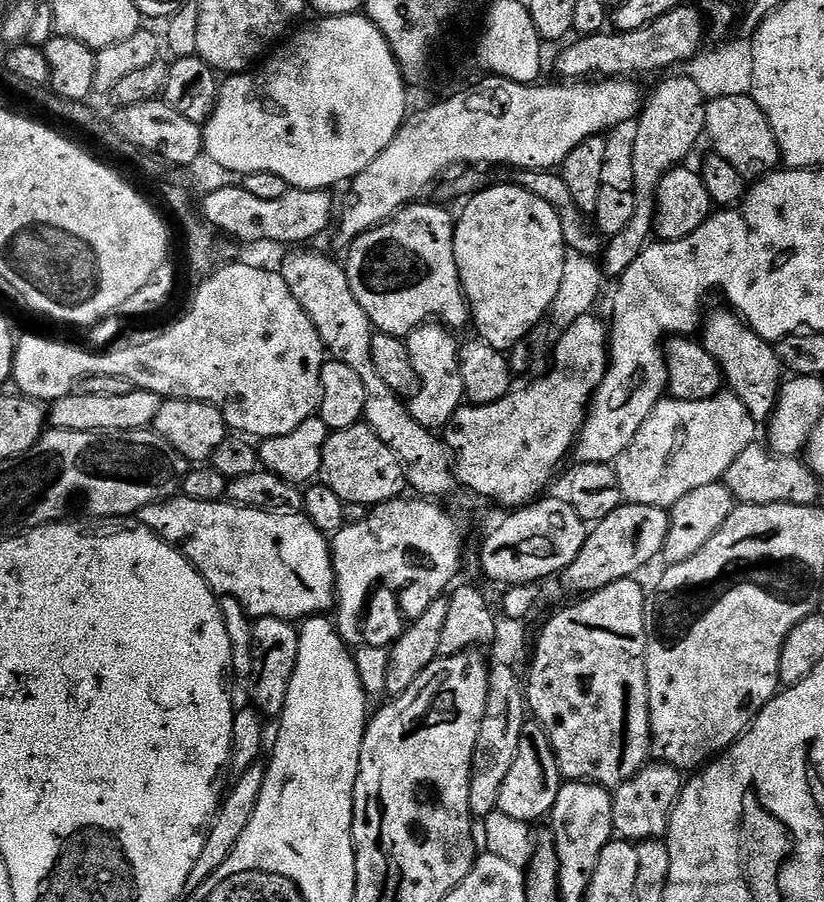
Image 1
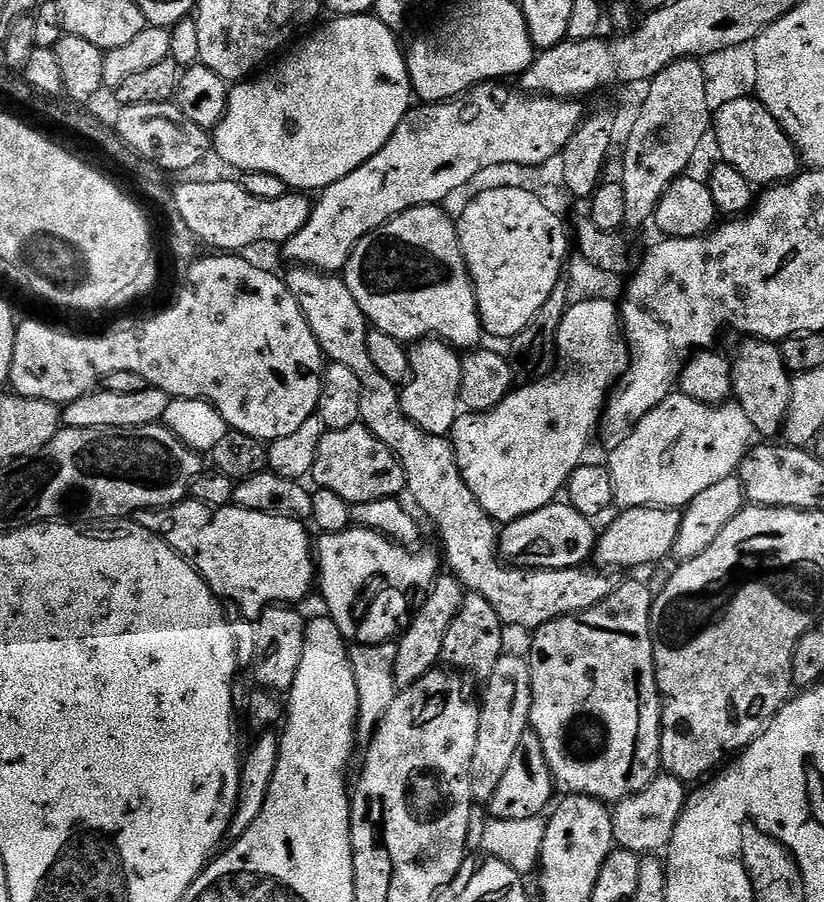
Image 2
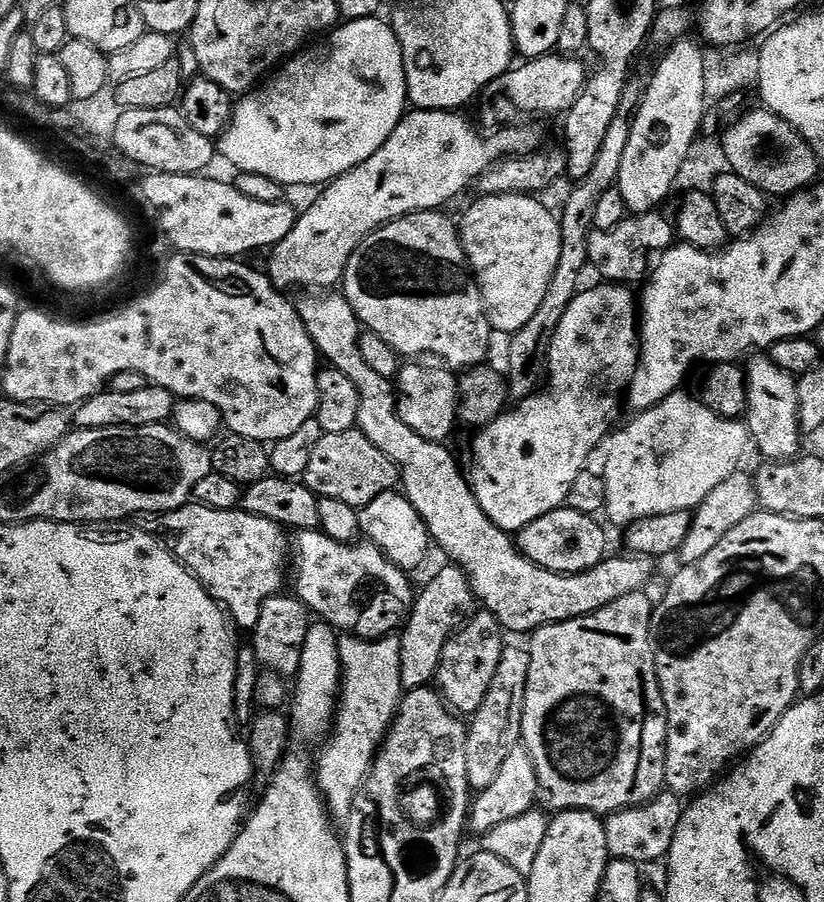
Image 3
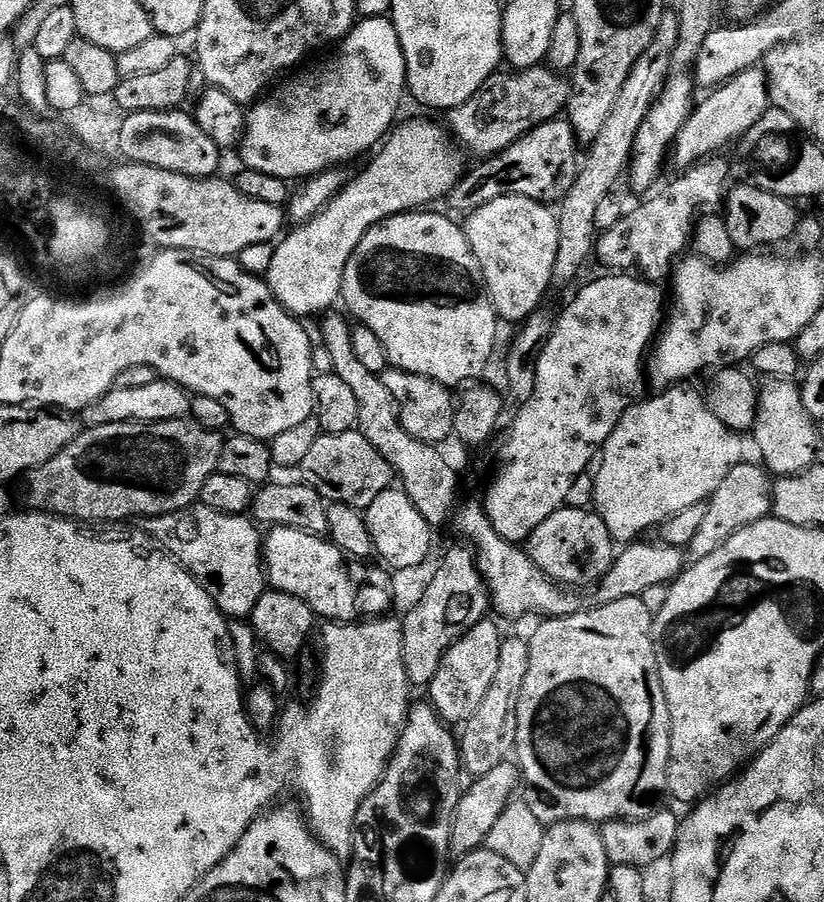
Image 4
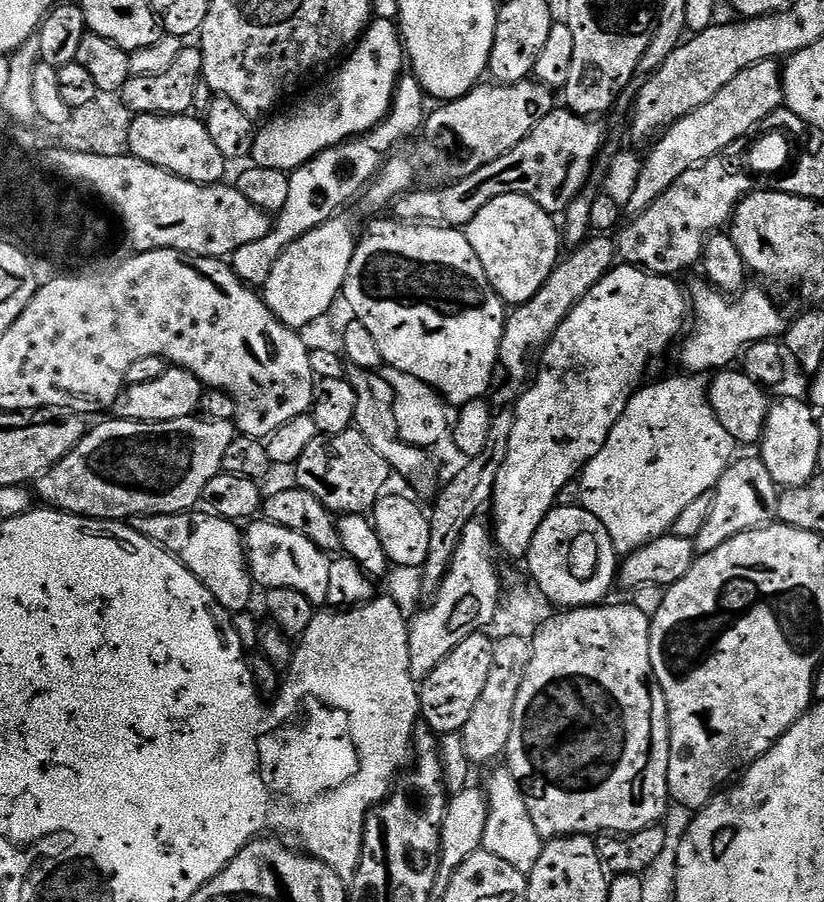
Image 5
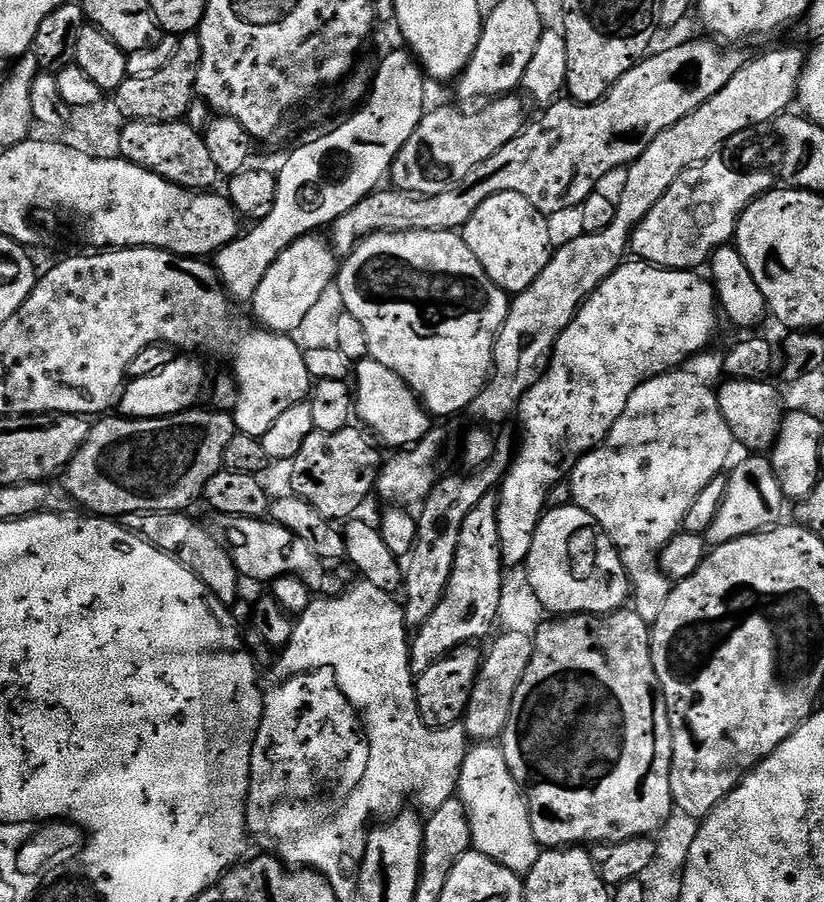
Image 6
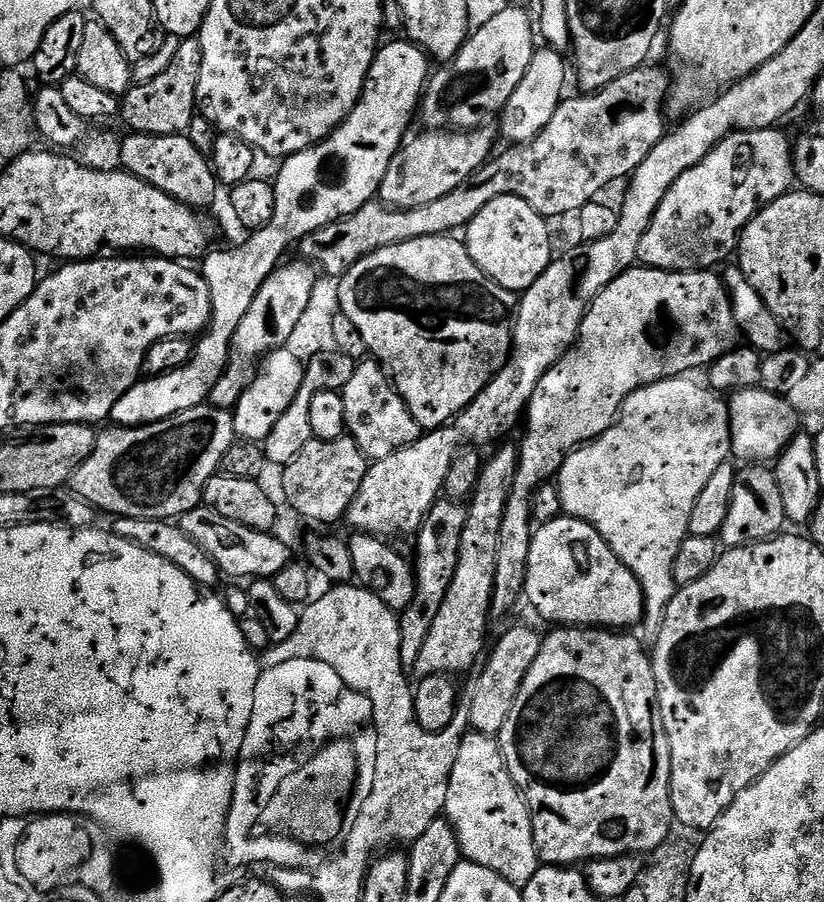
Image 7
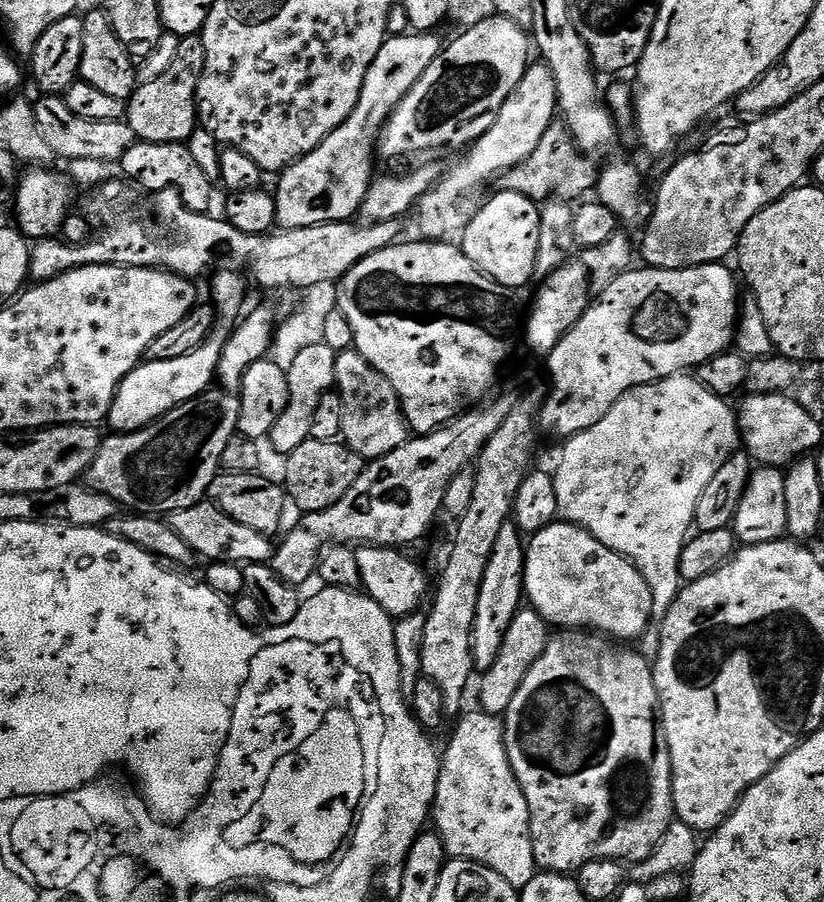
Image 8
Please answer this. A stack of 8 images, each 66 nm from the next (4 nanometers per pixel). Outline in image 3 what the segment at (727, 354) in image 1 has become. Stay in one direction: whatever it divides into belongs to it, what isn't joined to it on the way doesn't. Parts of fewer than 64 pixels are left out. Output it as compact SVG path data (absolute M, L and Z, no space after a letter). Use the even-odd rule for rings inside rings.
M768 354L753 355L748 362L748 368L746 367L748 401L743 419L747 423L751 443L764 455L765 461L791 460L801 455L802 429L798 418L797 377L779 368Z

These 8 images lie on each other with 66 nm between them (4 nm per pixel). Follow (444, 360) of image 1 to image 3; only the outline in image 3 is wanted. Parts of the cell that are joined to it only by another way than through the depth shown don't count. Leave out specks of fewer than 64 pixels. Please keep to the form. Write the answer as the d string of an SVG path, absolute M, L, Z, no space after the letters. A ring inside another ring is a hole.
M408 362L400 369L398 377L398 407L402 422L427 440L447 441L448 435L458 428L456 401L460 399L458 376L444 366L427 368L424 362Z

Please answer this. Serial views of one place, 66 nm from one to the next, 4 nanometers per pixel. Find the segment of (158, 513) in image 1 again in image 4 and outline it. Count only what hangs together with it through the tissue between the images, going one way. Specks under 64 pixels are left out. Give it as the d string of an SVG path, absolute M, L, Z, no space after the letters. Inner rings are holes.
M193 506L161 516L137 516L134 524L204 587L225 617L251 617L258 598L266 591L266 577L262 532L247 515L231 516Z

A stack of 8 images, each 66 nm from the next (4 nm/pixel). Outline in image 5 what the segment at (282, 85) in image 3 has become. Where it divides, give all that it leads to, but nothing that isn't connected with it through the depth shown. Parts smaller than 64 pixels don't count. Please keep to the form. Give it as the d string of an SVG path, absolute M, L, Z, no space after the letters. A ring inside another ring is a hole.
M373 19L344 62L325 88L298 101L289 112L265 119L261 128L259 125L250 153L255 167L291 173L322 150L368 132L387 115L396 81L406 66L397 25L391 20Z

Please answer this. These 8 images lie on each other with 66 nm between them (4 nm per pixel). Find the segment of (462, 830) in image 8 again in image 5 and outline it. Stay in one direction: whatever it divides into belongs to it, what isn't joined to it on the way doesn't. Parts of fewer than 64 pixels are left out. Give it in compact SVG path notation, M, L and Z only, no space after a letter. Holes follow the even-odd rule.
M507 767L500 769L488 780L486 787L486 803L488 817L484 823L483 851L502 858L502 862L510 862L514 870L525 874L534 870L534 862L538 862L538 854L542 854L545 841L534 830L534 822L528 813L528 807L524 801L524 793L520 791L520 784Z

